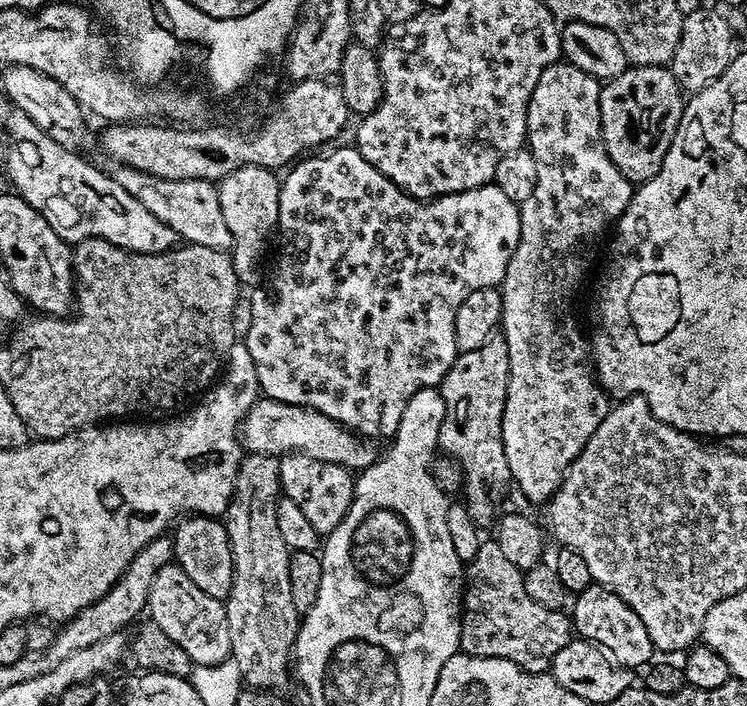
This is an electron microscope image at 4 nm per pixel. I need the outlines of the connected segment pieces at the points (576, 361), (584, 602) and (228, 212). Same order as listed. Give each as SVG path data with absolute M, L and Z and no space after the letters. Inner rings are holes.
M557 62L546 70L542 70L542 78L538 78L538 86L534 86L534 94L528 103L528 113L526 114L526 147L534 154L534 166L536 167L536 181L534 190L530 193L530 198L520 205L520 237L518 246L510 258L510 266L506 266L506 278L504 283L499 285L502 294L502 318L500 328L506 346L508 347L508 357L510 358L510 382L508 383L508 393L506 394L506 410L502 418L502 442L506 450L506 462L508 463L508 475L513 485L520 487L520 492L528 500L543 505L552 499L553 494L558 490L558 486L564 480L564 473L568 467L578 458L578 454L590 442L594 430L603 420L608 418L610 411L610 397L600 386L600 381L594 375L594 369L590 363L590 344L580 333L580 328L576 325L576 316L572 313L572 303L576 300L576 291L580 288L580 283L584 280L584 275L588 272L588 263L592 260L592 251L596 248L596 243L605 236L610 226L615 225L632 197L634 186L610 162L610 154L606 154L606 146L602 138L602 126L600 125L600 90L601 81L596 80L590 74L578 70L578 66L567 62Z
M591 586L575 597L576 605L570 608L570 619L575 635L582 640L593 640L600 645L613 660L617 660L629 670L643 669L653 659L654 649L642 618L618 598L609 588Z
M248 165L244 169L234 170L232 174L220 181L220 205L222 218L230 226L232 247L230 255L232 265L238 274L241 285L256 286L261 283L262 272L256 269L256 263L264 252L264 243L268 235L277 231L280 222L280 185L277 173L270 168Z

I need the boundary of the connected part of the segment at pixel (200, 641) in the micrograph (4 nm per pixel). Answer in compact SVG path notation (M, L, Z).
M175 562L162 566L162 570L154 574L146 612L152 615L150 620L153 625L161 628L178 646L182 646L193 665L218 664L231 657L225 605L210 598L210 594L202 594L202 590L198 590L198 586L186 578Z

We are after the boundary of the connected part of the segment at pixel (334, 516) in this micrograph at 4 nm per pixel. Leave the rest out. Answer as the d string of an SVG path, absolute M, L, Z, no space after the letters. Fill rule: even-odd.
M290 452L279 457L281 472L281 488L283 499L294 502L310 526L322 534L332 532L346 518L346 510L350 510L350 502L356 497L356 482L353 473L334 462L322 462L318 458L310 458L301 452Z

